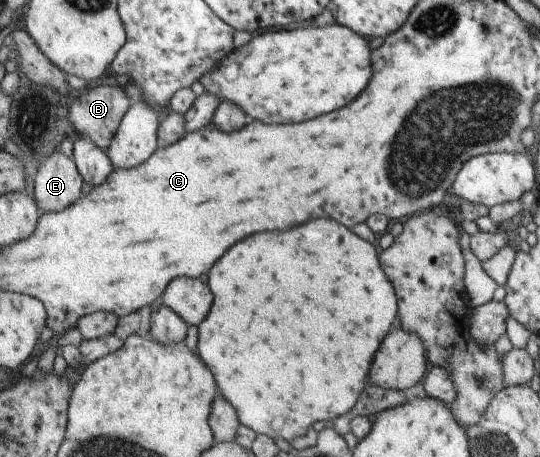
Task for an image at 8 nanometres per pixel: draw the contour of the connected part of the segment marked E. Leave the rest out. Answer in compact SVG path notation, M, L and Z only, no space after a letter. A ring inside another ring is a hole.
M58 151L45 158L44 165L37 169L33 179L33 196L41 215L62 211L78 201L84 182L77 162L64 153Z

